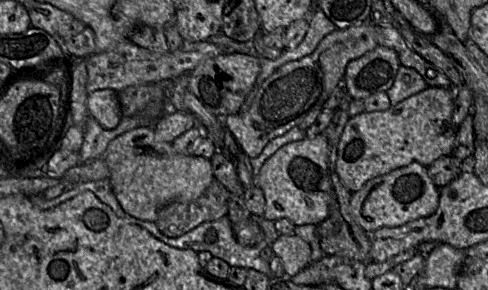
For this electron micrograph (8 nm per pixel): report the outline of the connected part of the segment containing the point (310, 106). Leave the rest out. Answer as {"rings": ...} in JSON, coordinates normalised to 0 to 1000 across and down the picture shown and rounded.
{"rings":[[[752,69],[725,90],[689,100],[656,141],[641,183],[582,221],[547,269],[504,386],[459,410],[463,445],[498,528],[512,548],[525,545],[561,476],[582,466],[602,438],[635,438],[689,297],[701,286],[711,221],[775,159],[768,97]]]}

